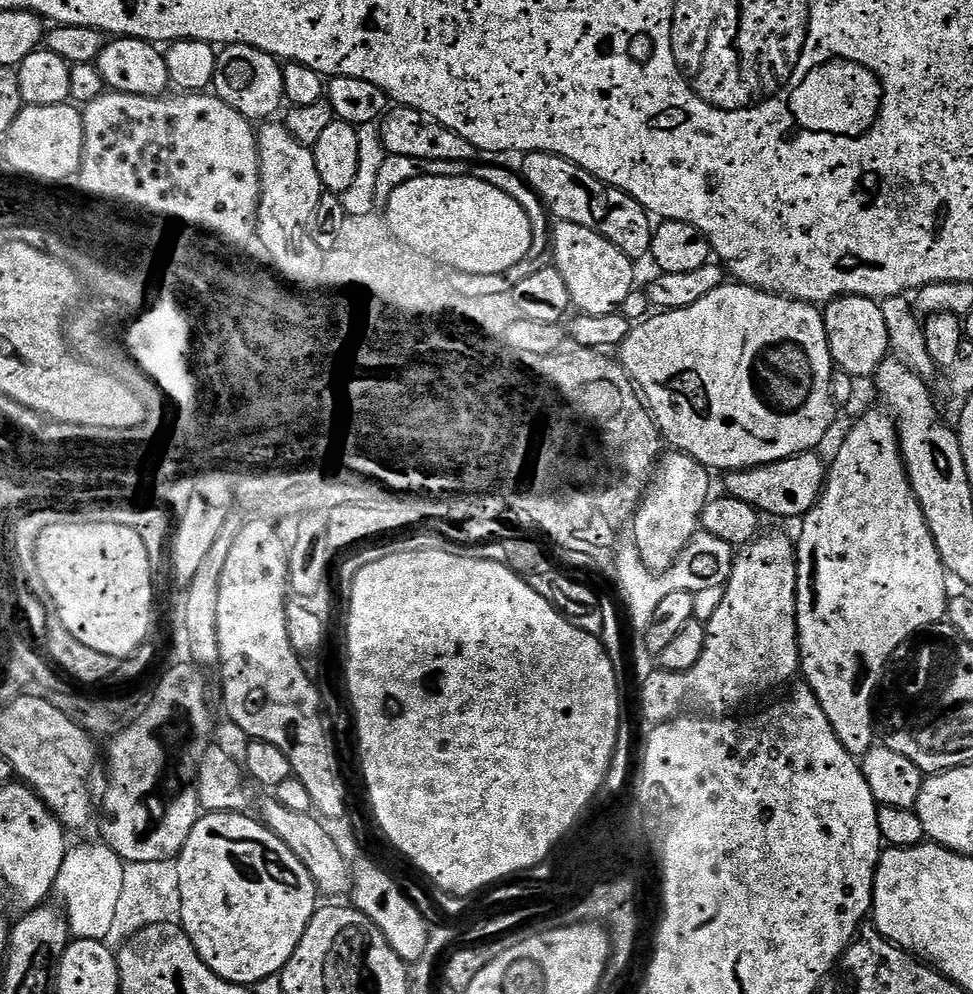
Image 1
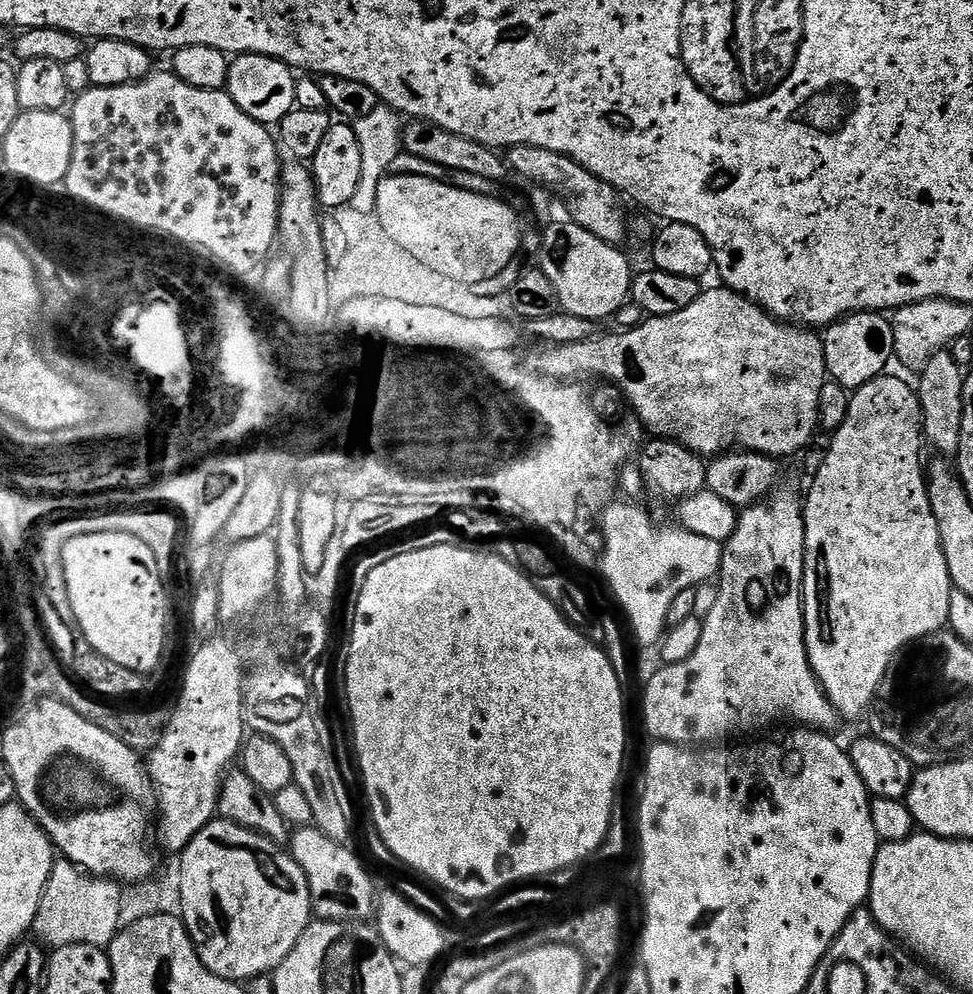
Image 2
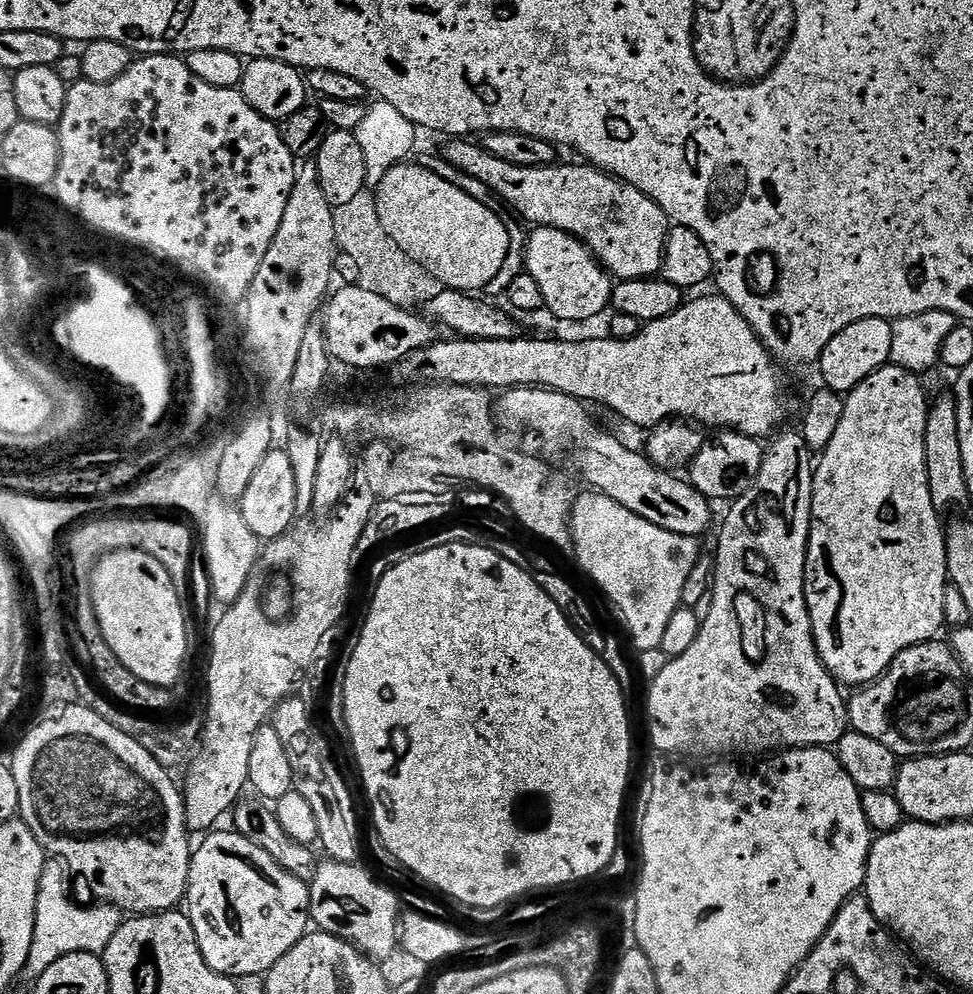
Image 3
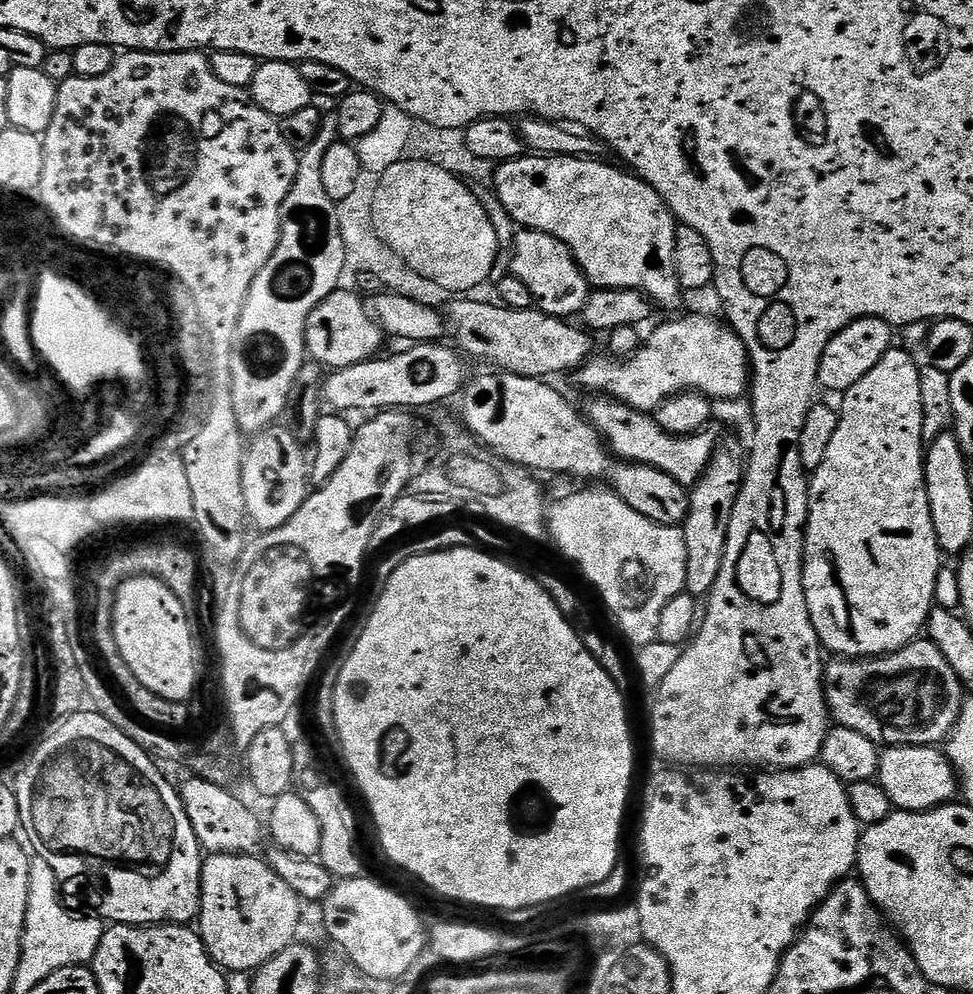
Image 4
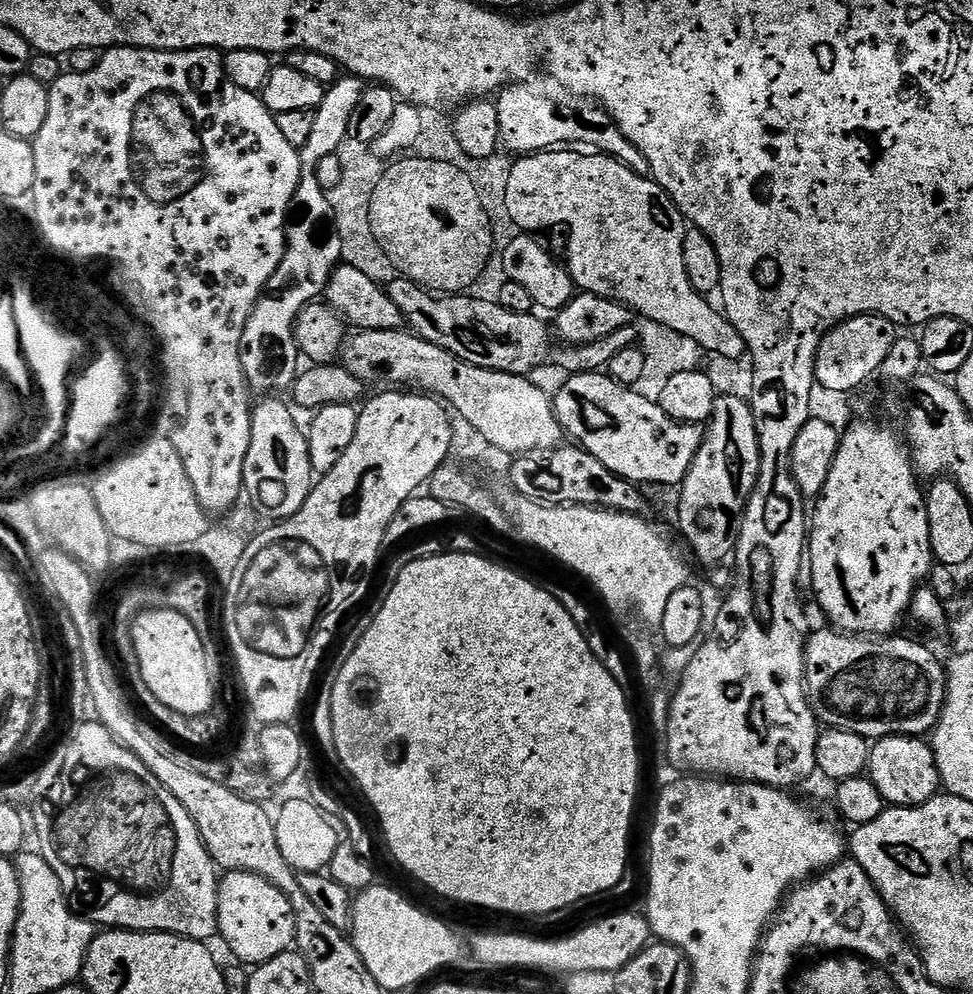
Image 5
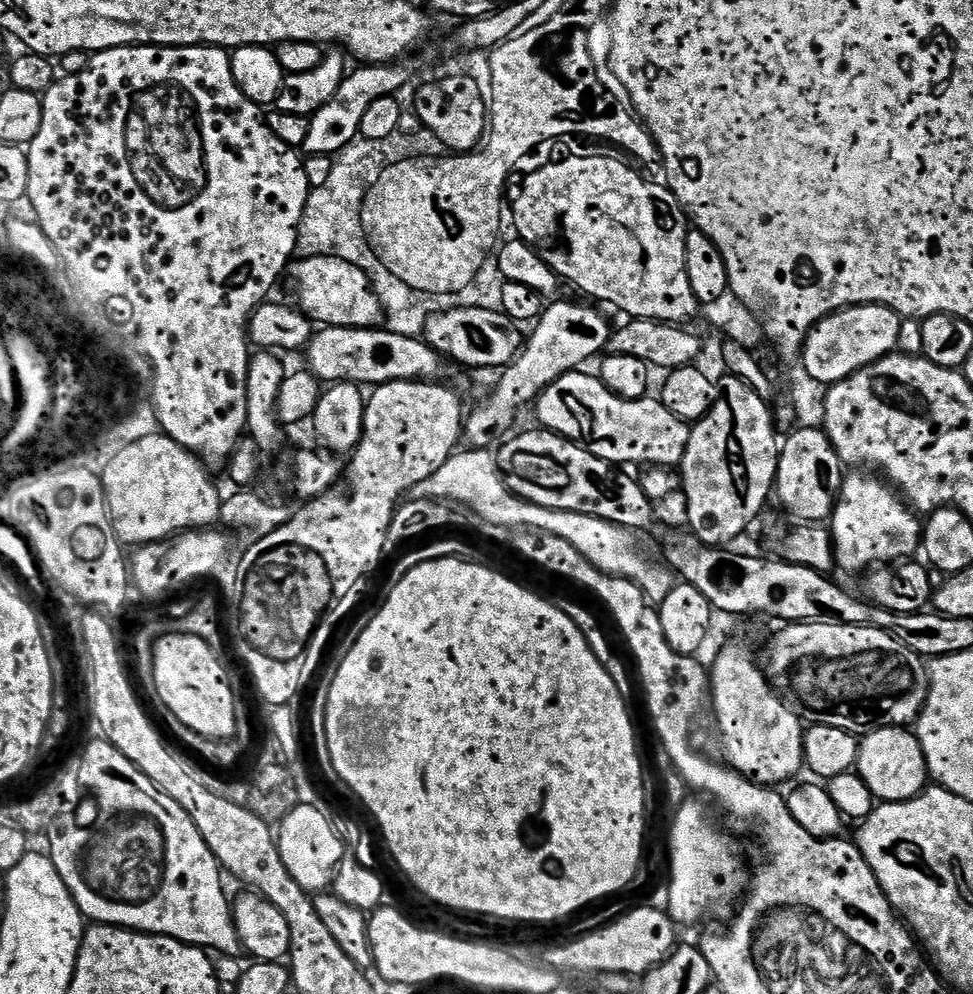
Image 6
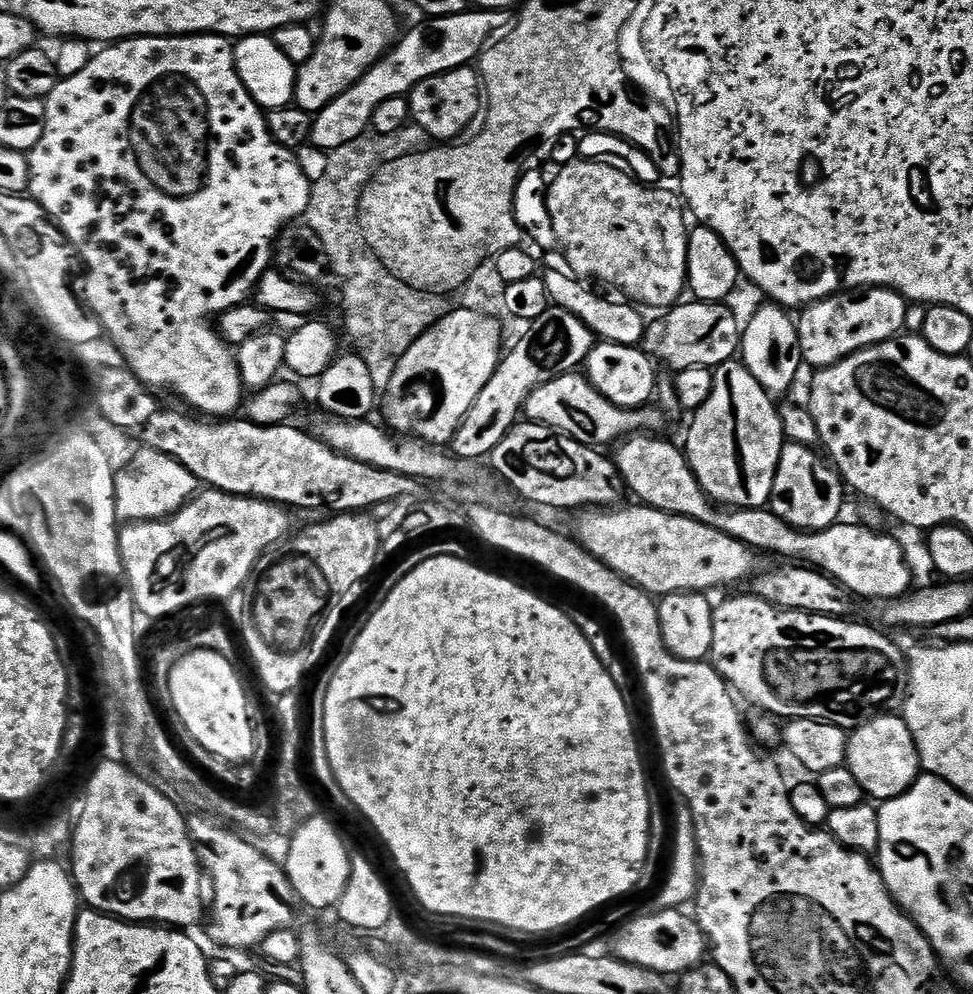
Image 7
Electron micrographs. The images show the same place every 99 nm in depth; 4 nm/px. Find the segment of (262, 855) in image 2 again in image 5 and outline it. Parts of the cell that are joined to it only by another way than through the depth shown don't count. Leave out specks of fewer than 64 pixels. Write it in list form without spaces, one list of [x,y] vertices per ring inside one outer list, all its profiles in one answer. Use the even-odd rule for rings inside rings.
[[[228,872],[221,875],[216,890],[216,926],[219,939],[224,939],[224,944],[237,956],[235,958],[241,965],[255,966],[265,964],[270,958],[289,951],[296,939],[296,919],[288,896],[282,894],[266,878],[255,876],[249,872]]]

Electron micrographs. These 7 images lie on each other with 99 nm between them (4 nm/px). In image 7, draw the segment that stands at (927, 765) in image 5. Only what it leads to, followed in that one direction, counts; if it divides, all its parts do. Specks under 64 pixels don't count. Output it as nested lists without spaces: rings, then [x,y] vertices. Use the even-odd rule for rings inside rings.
[[[903,715],[873,716],[871,720],[865,720],[859,728],[851,729],[846,767],[850,774],[854,774],[854,778],[858,778],[865,797],[883,802],[901,796],[922,774],[918,750]]]

